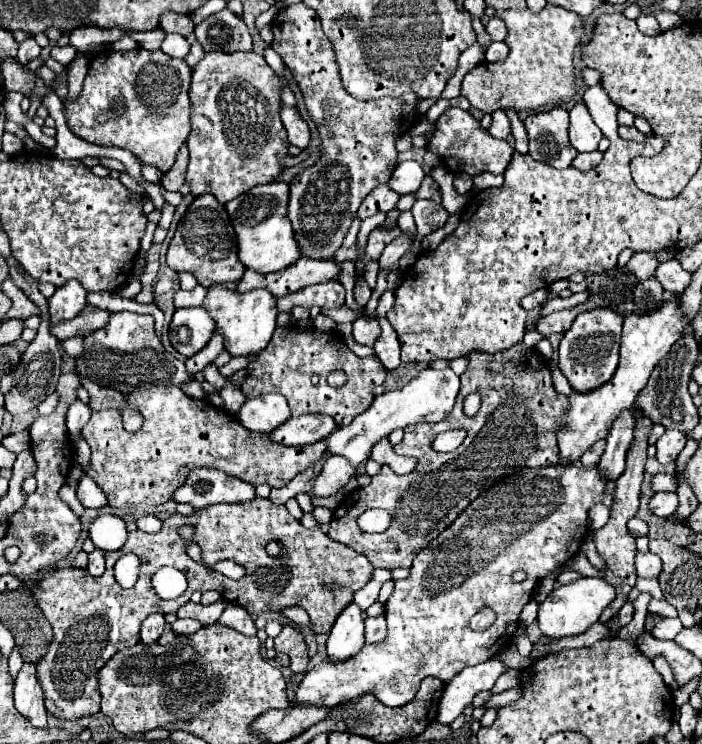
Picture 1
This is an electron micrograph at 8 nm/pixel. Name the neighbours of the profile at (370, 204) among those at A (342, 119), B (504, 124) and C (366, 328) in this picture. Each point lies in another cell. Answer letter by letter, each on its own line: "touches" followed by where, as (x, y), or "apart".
A: touches (366, 196)
B: apart
C: apart

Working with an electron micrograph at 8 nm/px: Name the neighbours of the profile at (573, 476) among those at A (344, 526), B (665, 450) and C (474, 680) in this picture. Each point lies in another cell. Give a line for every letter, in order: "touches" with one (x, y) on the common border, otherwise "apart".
A: touches (477, 498)
B: apart
C: touches (471, 665)

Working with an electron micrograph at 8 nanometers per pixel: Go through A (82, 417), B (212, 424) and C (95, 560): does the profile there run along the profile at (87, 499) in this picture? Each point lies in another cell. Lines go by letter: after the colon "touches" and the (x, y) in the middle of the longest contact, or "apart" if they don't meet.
A: apart
B: touches (98, 486)
C: apart

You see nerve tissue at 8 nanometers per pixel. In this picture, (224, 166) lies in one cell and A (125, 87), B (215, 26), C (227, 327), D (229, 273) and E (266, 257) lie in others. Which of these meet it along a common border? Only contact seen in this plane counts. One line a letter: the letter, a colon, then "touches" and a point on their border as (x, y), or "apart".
A: touches (189, 107)
B: touches (229, 52)
C: apart
D: touches (213, 195)
E: touches (249, 190)

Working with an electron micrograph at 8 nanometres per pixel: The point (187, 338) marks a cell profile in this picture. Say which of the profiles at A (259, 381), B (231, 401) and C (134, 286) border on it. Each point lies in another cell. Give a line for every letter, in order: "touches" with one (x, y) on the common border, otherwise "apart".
A: apart
B: apart
C: apart

